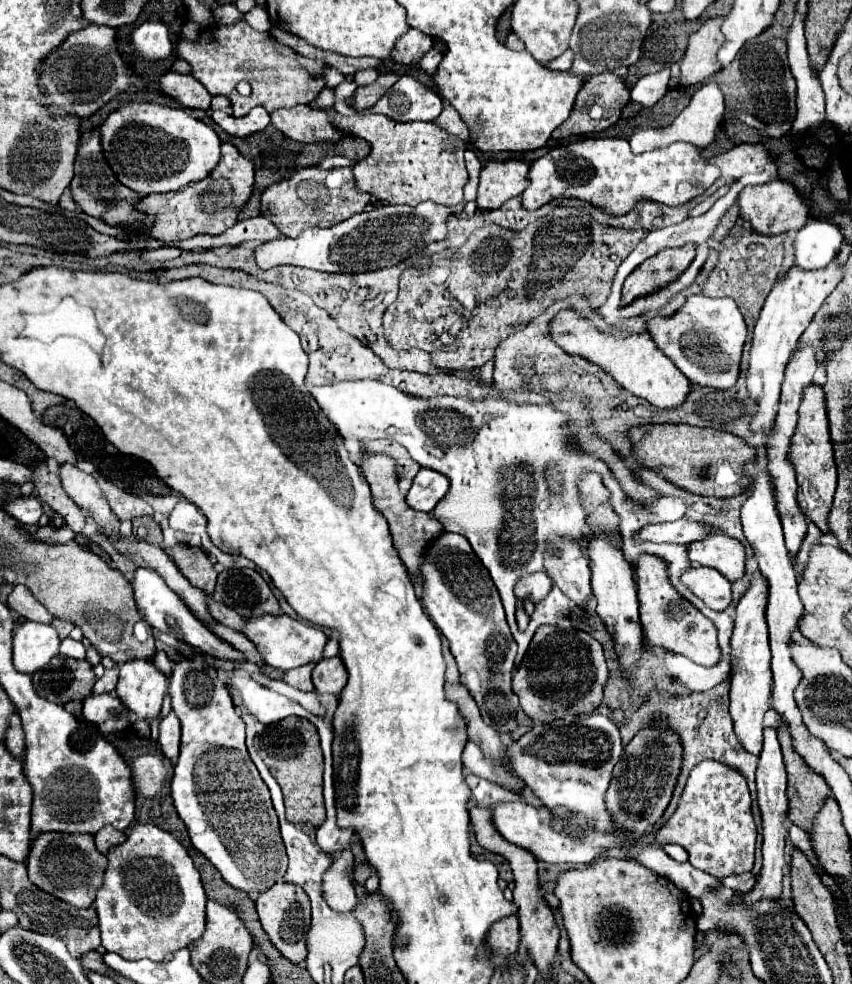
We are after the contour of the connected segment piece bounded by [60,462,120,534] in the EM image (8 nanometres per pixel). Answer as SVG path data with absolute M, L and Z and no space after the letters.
M64 462L60 466L60 478L66 494L88 512L88 516L94 518L94 522L100 526L100 532L108 534L120 534L120 522L110 512L94 476L82 472L78 466Z

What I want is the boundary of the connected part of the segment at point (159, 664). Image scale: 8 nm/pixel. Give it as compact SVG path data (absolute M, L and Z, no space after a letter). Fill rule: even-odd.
M158 650L156 656L154 656L154 666L156 668L162 668L164 674L170 678L172 676L172 668L174 668L174 660L170 660L164 650Z

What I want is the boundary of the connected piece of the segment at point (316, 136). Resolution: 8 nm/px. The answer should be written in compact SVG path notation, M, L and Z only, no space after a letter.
M306 104L294 108L278 108L270 112L272 126L276 126L284 136L298 142L322 142L340 140L342 134L334 130L328 122L324 110L314 110Z

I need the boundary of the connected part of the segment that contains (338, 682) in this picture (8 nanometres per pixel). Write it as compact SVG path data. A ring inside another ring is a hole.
M340 656L324 658L312 670L312 682L318 694L338 696L342 688L346 686L346 680L348 680L348 674L346 674L346 668Z

